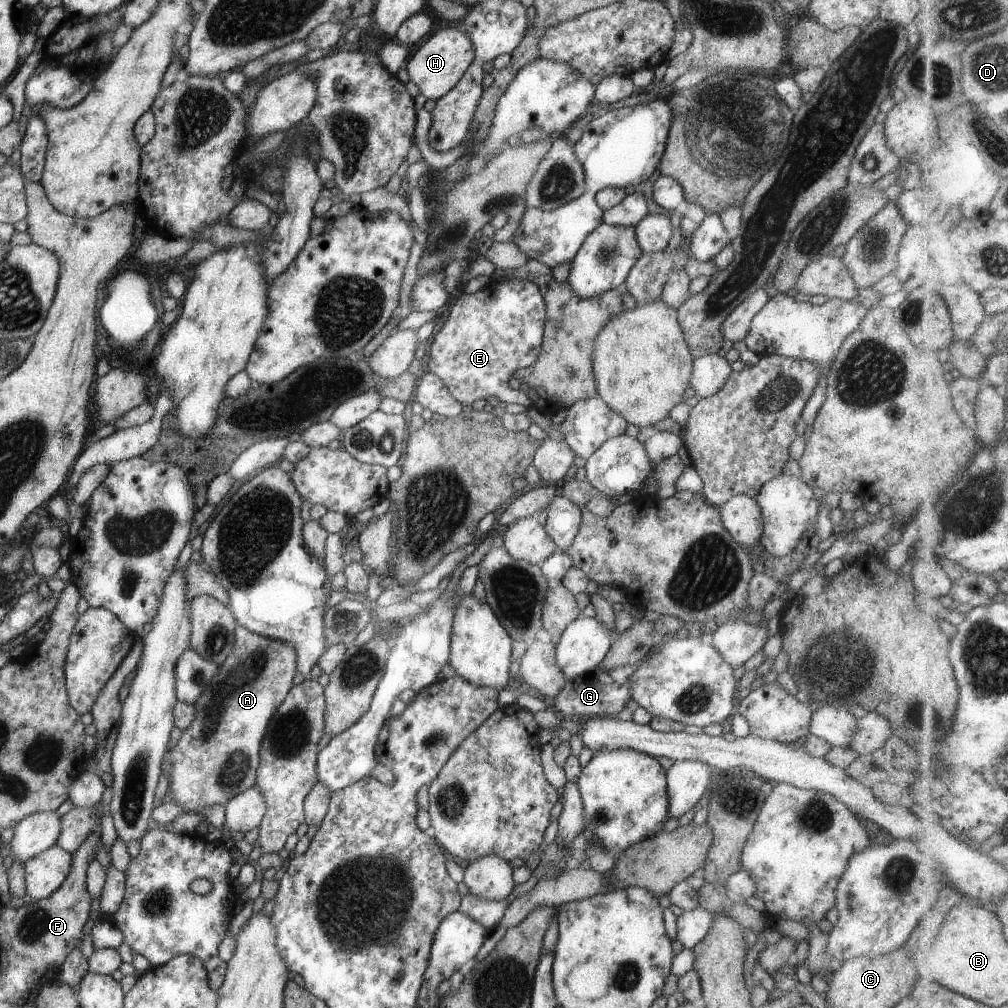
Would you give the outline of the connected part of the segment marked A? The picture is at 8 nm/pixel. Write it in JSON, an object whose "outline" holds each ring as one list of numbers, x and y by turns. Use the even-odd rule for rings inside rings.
{"outline":[[237,622,233,640,231,652,217,668,209,686,205,686,201,696,195,700,195,704,192,704,195,714,191,724,185,730,181,730,181,736,177,738,173,750,170,751,169,790,173,796,172,800,175,800,179,808,187,814,197,814,215,804,224,805,233,796,254,785,261,738,267,730,273,712,277,710,277,706,283,702,283,698,292,687,291,678,297,671,295,650,287,642,253,634,243,629]]}

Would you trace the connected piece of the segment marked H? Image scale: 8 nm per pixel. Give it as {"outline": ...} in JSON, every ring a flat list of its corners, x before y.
{"outline":[[455,26,438,28,413,52,405,64,405,70,408,80,417,86,419,94,427,100,436,101,459,82,463,72,473,62,473,57,473,45,463,31]]}

